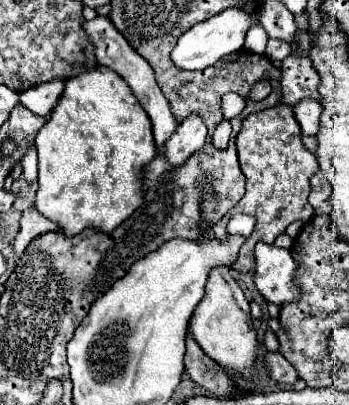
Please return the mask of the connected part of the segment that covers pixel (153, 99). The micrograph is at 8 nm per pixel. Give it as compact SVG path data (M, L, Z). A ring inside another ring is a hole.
M95 17L91 21L85 21L83 25L87 29L87 33L91 35L91 41L95 45L95 55L97 55L97 63L103 65L103 67L109 67L113 69L115 73L119 73L127 85L131 87L131 91L135 93L135 97L139 99L141 107L145 109L145 113L149 115L151 123L153 123L153 135L155 135L155 143L157 143L157 149L163 153L163 143L177 131L179 127L179 121L173 117L171 113L171 107L169 107L169 101L165 99L165 95L161 93L161 87L157 85L157 79L155 79L155 73L151 71L151 65L147 63L147 59L143 59L129 43L127 39L113 27L113 23L107 19L107 17Z

